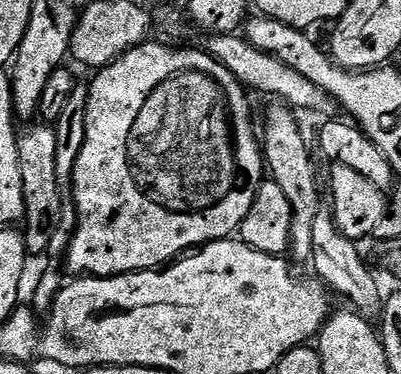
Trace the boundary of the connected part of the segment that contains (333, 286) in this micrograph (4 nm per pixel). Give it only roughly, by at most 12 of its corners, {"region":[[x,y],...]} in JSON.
{"region":[[329,210],[312,225],[313,274],[355,312],[383,306],[359,244]]}

